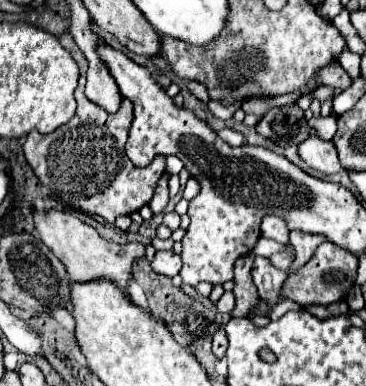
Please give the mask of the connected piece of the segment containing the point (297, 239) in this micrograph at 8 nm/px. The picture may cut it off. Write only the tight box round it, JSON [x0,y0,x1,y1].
[290,230,326,270]

